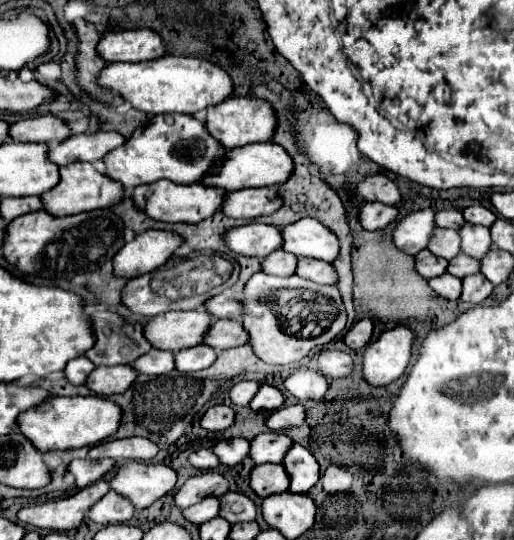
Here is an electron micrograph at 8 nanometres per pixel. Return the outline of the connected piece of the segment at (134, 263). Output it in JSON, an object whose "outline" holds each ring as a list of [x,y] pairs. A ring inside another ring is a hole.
{"outline":[[[144,231],[116,253],[114,273],[128,279],[150,273],[164,265],[176,253],[182,241],[184,239],[174,231]]]}

